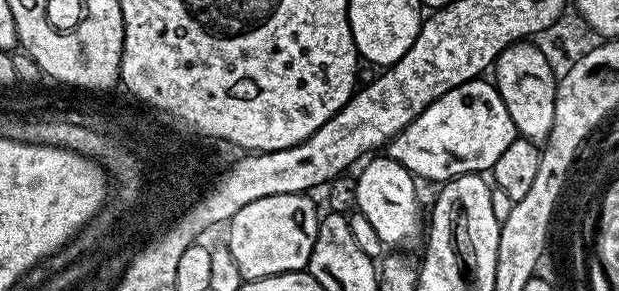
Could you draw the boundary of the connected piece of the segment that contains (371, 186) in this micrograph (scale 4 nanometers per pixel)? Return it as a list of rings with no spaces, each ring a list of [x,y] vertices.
[[[388,155],[374,156],[366,160],[360,169],[361,173],[356,174],[356,212],[367,215],[371,227],[375,227],[376,234],[387,247],[405,247],[401,245],[415,240],[417,232],[420,229],[422,232],[423,229],[423,213],[421,217],[421,205],[417,202],[418,182],[412,173],[407,172],[399,162],[391,160]]]

